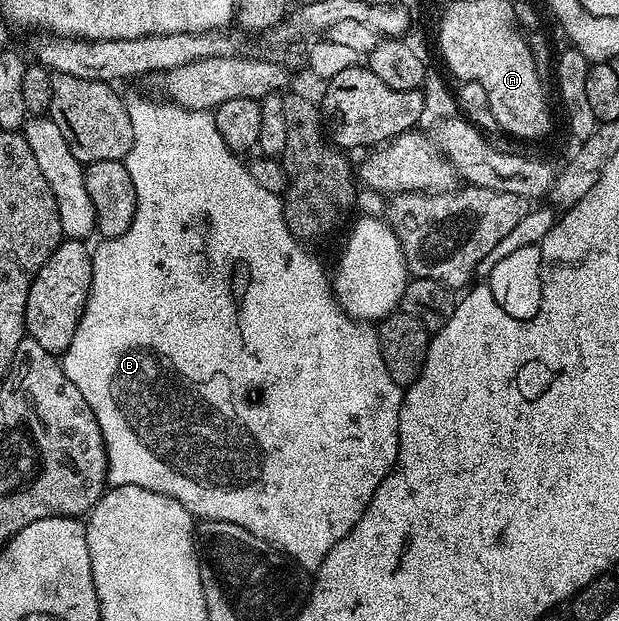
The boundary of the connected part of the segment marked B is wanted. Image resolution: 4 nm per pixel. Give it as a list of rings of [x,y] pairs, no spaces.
[[[141,94],[127,98],[125,107],[131,116],[133,147],[123,161],[135,184],[135,216],[123,236],[106,238],[98,250],[92,251],[89,299],[71,344],[59,358],[67,380],[79,388],[101,429],[109,461],[108,485],[142,486],[179,500],[198,519],[239,524],[239,528],[280,550],[286,559],[294,558],[302,571],[316,572],[325,554],[355,528],[371,496],[397,464],[402,387],[391,380],[391,372],[383,364],[376,329],[358,324],[337,305],[327,270],[325,274],[291,232],[282,199],[258,184],[248,165],[223,144],[212,113],[188,110],[168,100],[156,102]]]

